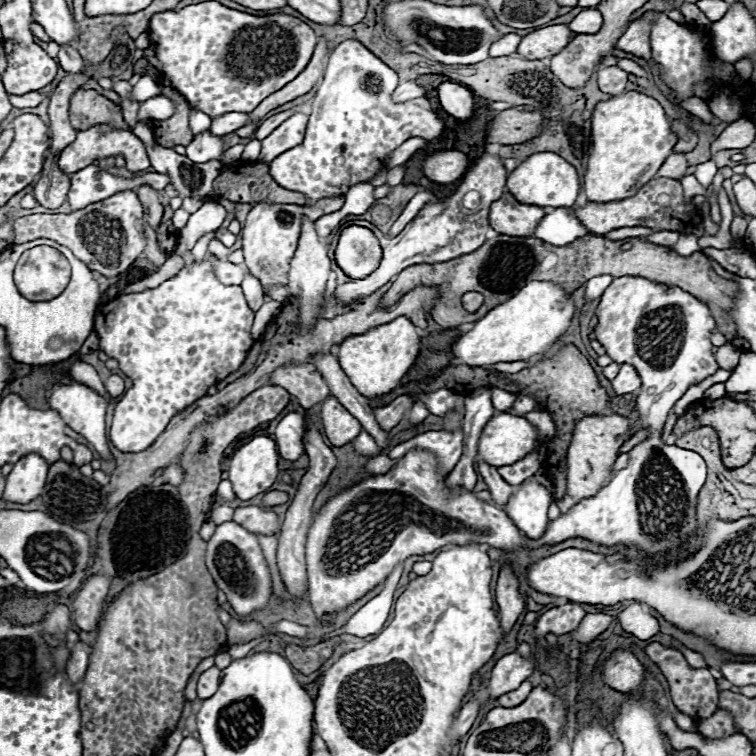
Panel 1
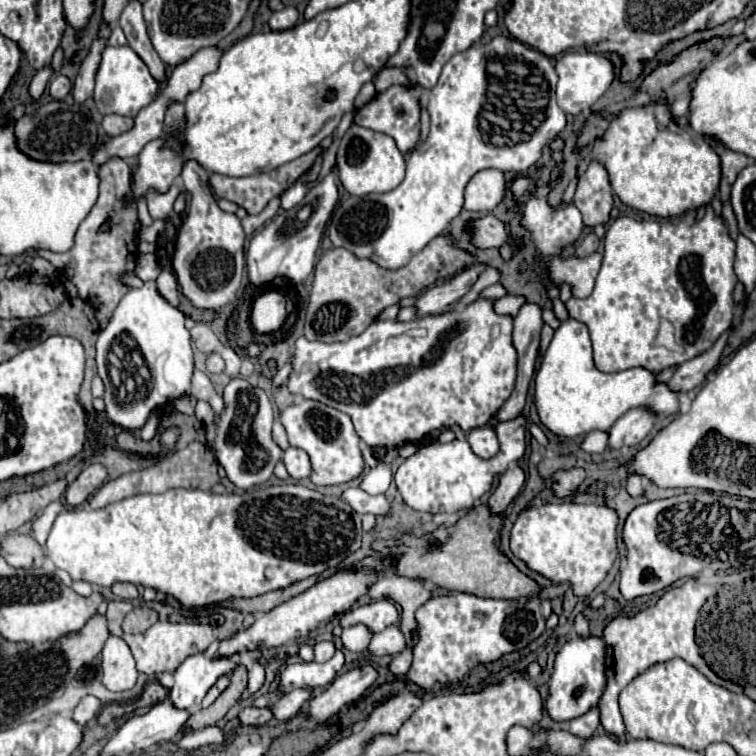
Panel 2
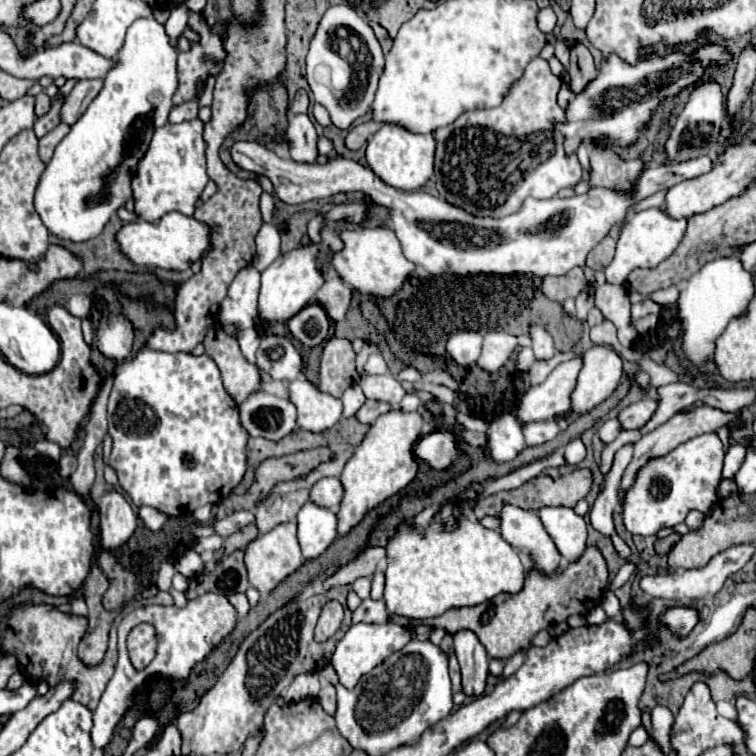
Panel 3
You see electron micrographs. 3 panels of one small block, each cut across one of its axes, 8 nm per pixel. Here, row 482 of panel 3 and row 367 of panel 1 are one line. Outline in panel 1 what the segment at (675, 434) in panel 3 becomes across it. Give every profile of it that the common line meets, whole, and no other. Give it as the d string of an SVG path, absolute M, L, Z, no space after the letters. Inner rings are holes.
M622 364L620 366L620 372L618 376L612 380L612 390L622 396L622 394L632 394L640 388L640 378L636 374L636 370L628 364Z

